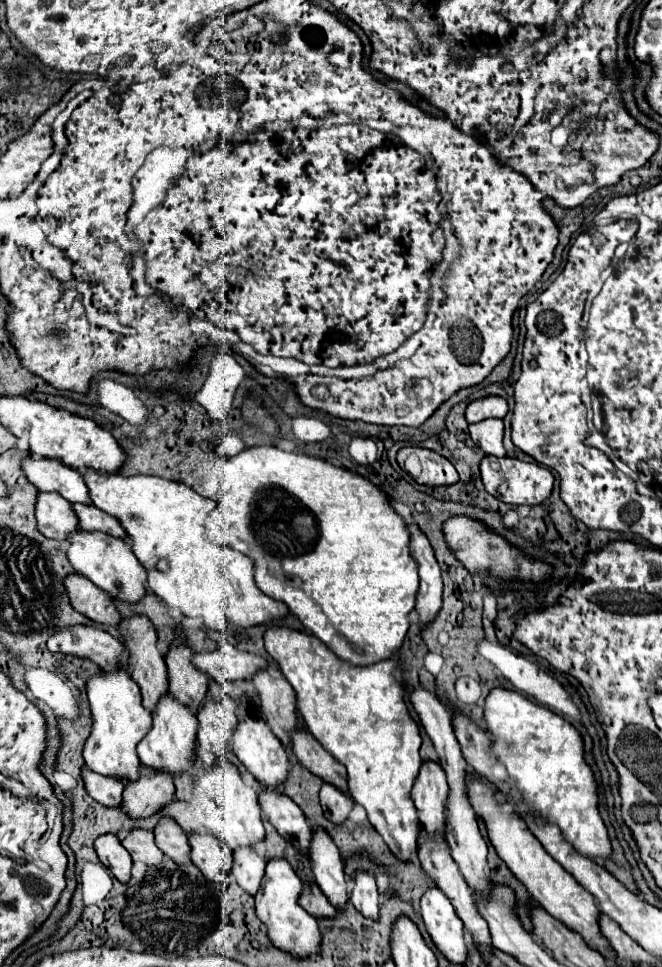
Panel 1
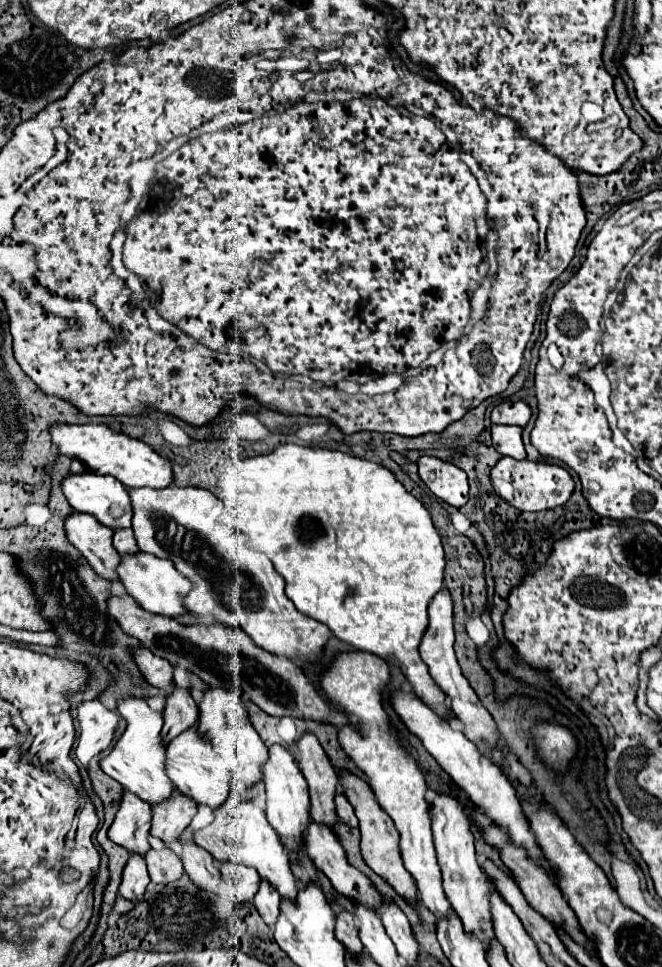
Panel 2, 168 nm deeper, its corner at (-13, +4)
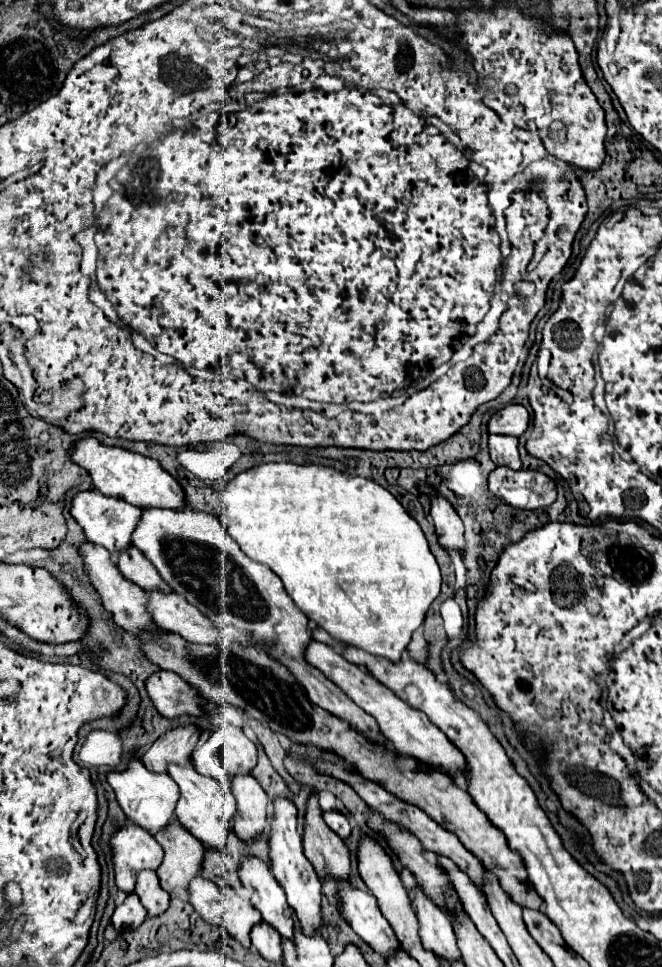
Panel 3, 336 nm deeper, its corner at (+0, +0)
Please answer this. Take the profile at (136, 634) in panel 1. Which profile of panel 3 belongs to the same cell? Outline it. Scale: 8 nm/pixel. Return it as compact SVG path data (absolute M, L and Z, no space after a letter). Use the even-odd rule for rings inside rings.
M194 726L170 730L146 750L142 762L150 772L164 772L164 774L168 772L168 764L186 766L192 760L198 736L200 732Z

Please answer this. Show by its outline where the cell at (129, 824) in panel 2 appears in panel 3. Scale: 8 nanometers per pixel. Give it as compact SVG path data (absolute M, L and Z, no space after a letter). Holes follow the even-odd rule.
M132 822L112 836L112 848L116 886L124 894L134 892L140 870L158 870L164 858L164 850L154 836L144 832L144 828L136 828Z

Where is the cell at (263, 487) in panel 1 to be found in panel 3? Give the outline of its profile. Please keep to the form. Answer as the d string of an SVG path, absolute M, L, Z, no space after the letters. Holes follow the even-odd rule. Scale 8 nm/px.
M270 462L270 464L262 464L256 468L250 468L242 474L238 474L234 480L230 480L226 484L224 490L224 506L226 512L238 520L238 524L234 528L230 528L228 532L234 536L234 540L238 542L238 546L242 548L244 554L248 554L252 560L262 562L266 566L270 566L270 570L284 582L284 588L288 592L288 596L294 600L294 604L312 620L316 622L320 628L324 628L330 636L334 636L336 640L342 640L350 646L356 646L360 650L366 650L370 654L376 656L384 656L392 662L398 662L402 652L406 650L414 630L424 622L424 616L430 608L430 604L436 600L436 596L440 594L440 568L436 558L432 556L426 536L422 534L418 522L402 508L402 504L388 492L384 490L380 484L368 480L368 478L358 478L358 476L348 476L344 472L338 472L330 466L316 466L316 464L290 464L290 462Z

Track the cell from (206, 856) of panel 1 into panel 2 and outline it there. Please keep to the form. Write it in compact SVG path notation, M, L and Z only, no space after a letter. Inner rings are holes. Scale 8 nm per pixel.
M219 862L219 870L223 874L225 894L235 902L247 902L259 888L259 874L255 868L233 864L233 862Z

